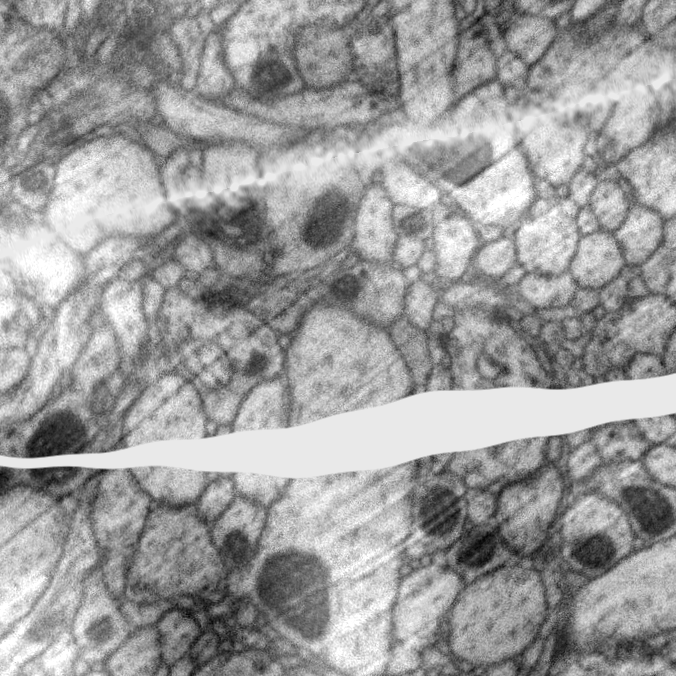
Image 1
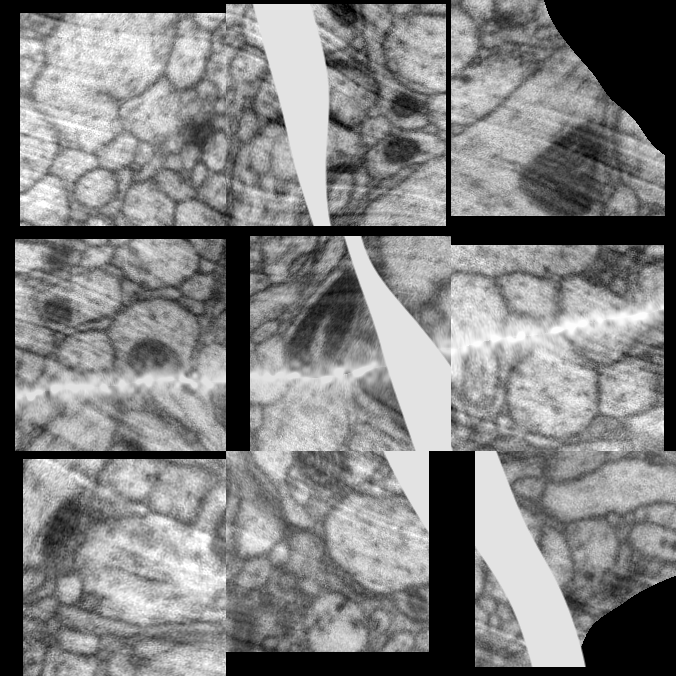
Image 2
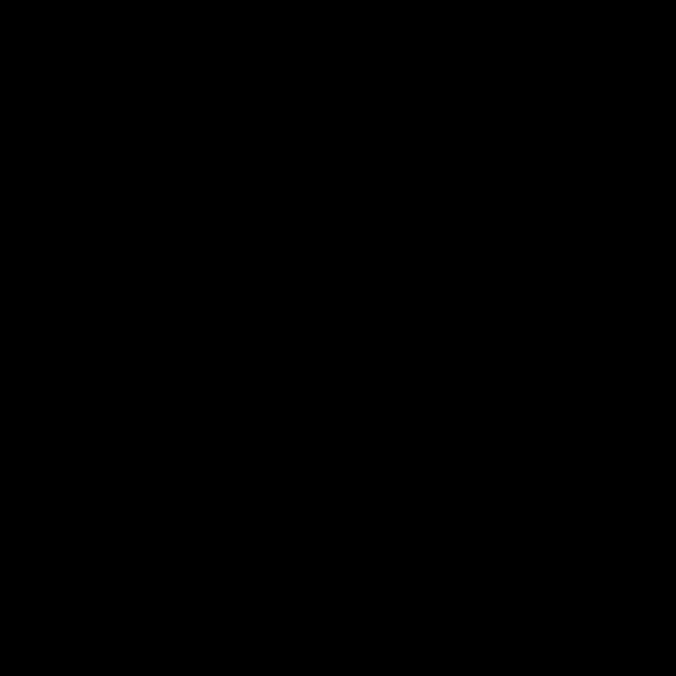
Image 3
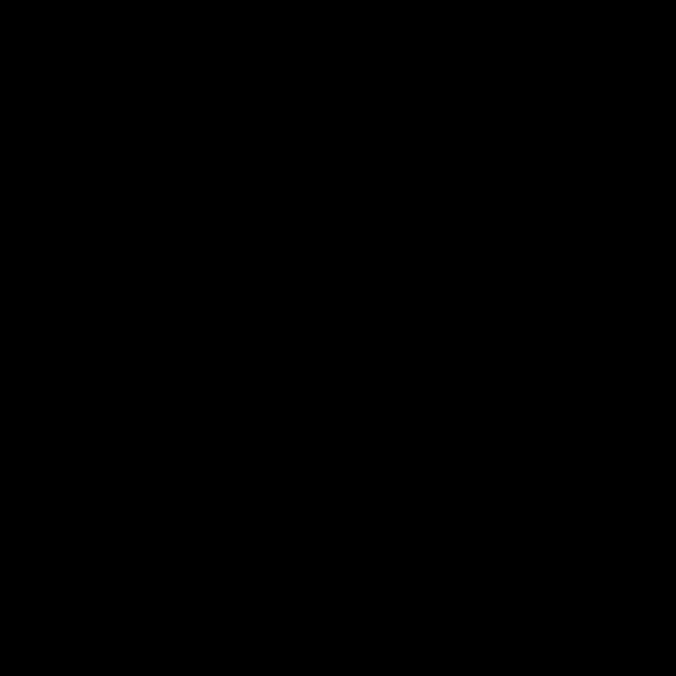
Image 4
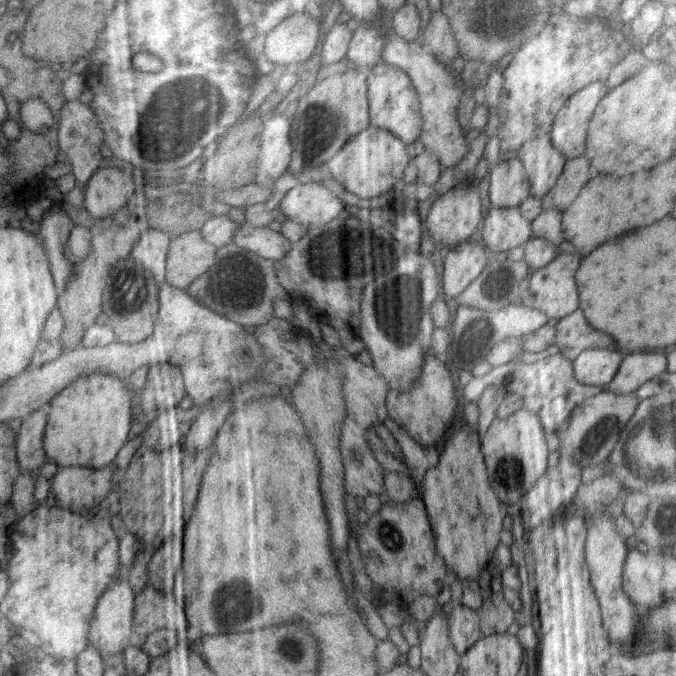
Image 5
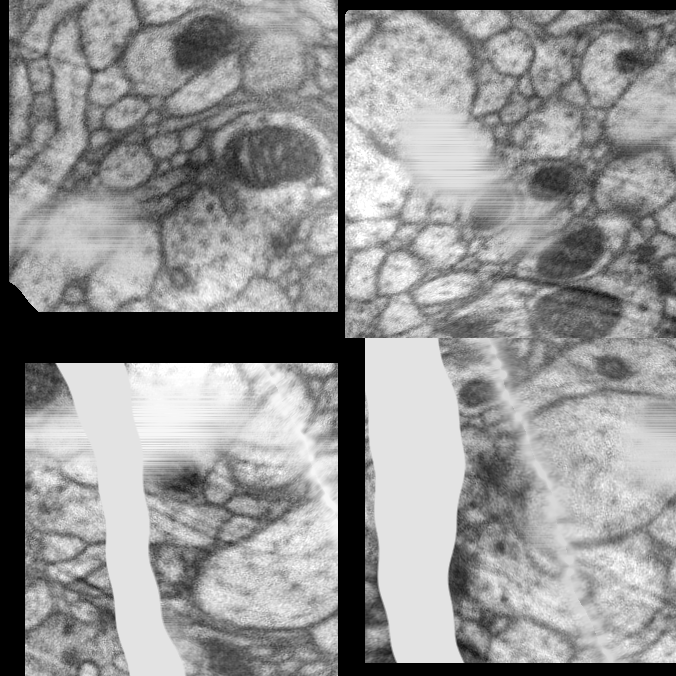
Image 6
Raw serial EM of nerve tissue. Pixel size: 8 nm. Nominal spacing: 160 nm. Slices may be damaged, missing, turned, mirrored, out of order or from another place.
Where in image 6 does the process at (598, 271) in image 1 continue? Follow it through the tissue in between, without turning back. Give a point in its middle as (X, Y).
(437, 245)

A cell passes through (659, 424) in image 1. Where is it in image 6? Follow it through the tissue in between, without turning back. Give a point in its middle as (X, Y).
(493, 92)

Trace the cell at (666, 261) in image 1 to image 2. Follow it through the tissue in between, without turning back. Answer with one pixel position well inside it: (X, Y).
(118, 153)

